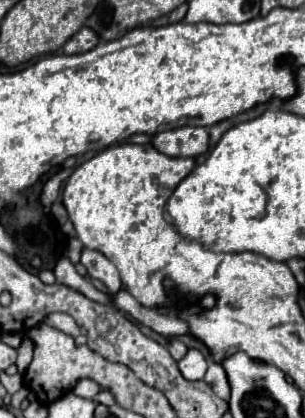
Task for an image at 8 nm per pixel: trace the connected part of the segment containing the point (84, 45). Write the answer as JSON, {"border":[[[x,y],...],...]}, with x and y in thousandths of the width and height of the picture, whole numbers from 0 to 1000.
{"border":[[[269,65],[216,108],[210,108],[210,127],[216,132],[243,132],[243,127],[275,127],[308,117],[328,103],[328,89],[295,69],[295,65]]]}

